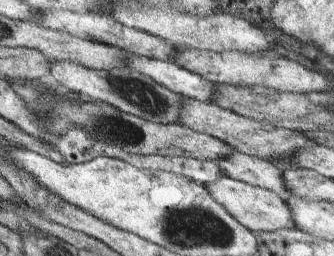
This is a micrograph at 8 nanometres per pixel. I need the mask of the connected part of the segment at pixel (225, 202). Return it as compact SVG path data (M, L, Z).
M218 177L216 181L206 183L206 186L214 196L215 201L219 202L232 218L242 223L248 230L257 230L261 232L272 232L280 229L292 228L295 226L294 216L282 196L279 196L275 191L263 189L251 184L237 181L236 179L227 177Z

